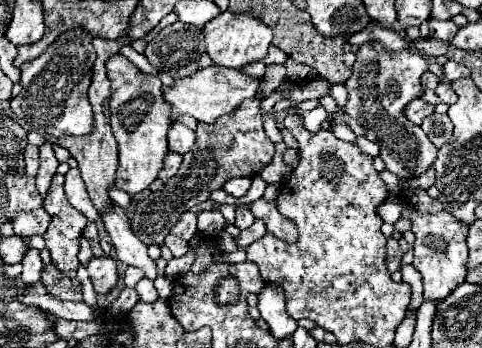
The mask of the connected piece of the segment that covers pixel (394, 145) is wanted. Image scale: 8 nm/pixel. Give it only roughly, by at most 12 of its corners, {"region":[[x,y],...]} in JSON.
{"region":[[366,43],[344,111],[396,177],[438,157],[404,117],[428,61]]}

